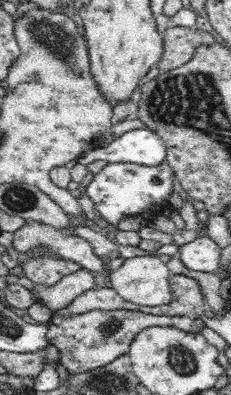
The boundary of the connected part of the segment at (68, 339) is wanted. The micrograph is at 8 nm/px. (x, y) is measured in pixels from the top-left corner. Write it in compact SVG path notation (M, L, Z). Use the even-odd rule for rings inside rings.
M89 310L84 314L52 317L47 325L46 337L58 349L58 361L70 374L85 373L109 365L118 357L127 356L129 347L141 330L153 326L174 327L198 334L199 327L190 316L158 316L138 310Z

